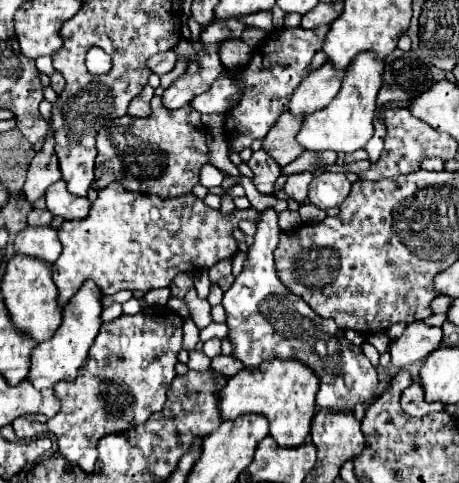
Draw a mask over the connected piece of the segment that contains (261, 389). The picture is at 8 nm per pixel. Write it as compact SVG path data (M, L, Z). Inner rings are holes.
M270 360L260 364L260 368L244 368L236 376L228 378L228 384L220 392L220 408L222 420L234 420L246 412L264 414L270 422L270 436L284 448L300 446L308 440L312 416L316 414L316 388L320 388L320 380L316 380L316 372L308 368L308 364L300 364L300 360Z

